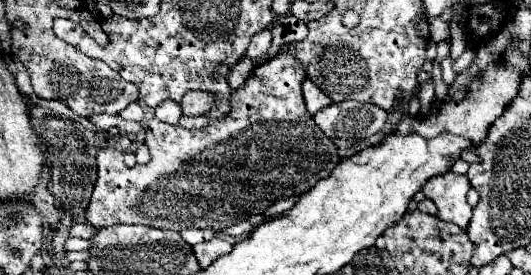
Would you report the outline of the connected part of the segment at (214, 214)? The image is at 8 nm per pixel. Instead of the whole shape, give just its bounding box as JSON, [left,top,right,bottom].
[85,53,341,233]

